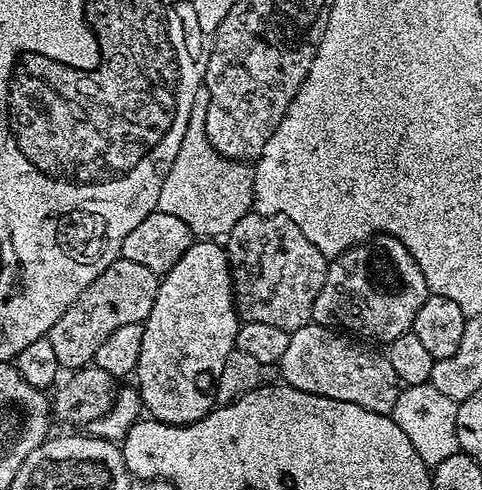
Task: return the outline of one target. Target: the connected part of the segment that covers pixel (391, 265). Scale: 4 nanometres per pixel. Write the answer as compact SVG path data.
M377 233L329 262L326 285L322 285L318 301L314 301L312 322L387 345L394 337L412 330L414 317L418 317L418 309L422 309L429 294L426 277L410 249L390 234Z

